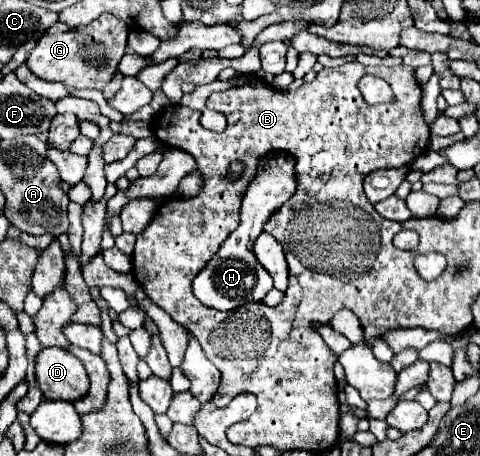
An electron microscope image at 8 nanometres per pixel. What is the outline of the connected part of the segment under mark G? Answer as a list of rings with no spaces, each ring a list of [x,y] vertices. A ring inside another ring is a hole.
[[[99,16],[89,26],[69,28],[67,24],[57,22],[51,26],[35,44],[27,58],[29,70],[47,82],[63,82],[73,88],[97,88],[103,90],[111,78],[117,74],[117,64],[127,48],[129,28],[121,24],[115,16]]]

